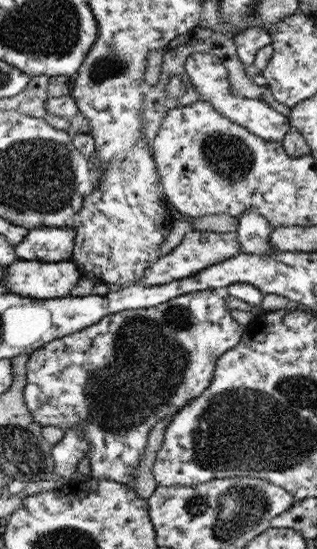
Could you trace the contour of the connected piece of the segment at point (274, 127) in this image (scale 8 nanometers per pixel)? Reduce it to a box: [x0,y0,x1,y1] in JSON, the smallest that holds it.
[185,53,291,142]

